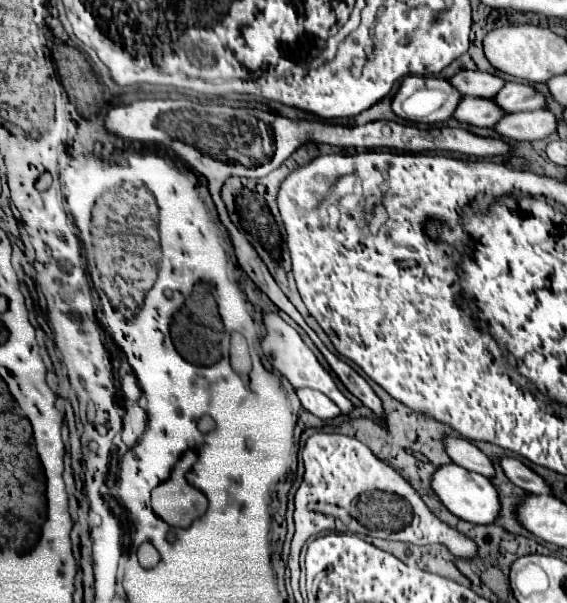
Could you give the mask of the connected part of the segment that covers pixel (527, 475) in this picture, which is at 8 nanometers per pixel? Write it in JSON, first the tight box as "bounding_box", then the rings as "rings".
{"bounding_box":[497,456,551,494],"rings":[[[499,456],[497,460],[499,468],[503,470],[503,474],[519,488],[523,488],[525,492],[535,492],[535,494],[551,494],[549,486],[543,482],[543,478],[539,478],[531,468],[527,468],[523,462],[519,462],[517,458],[511,456]]]}

